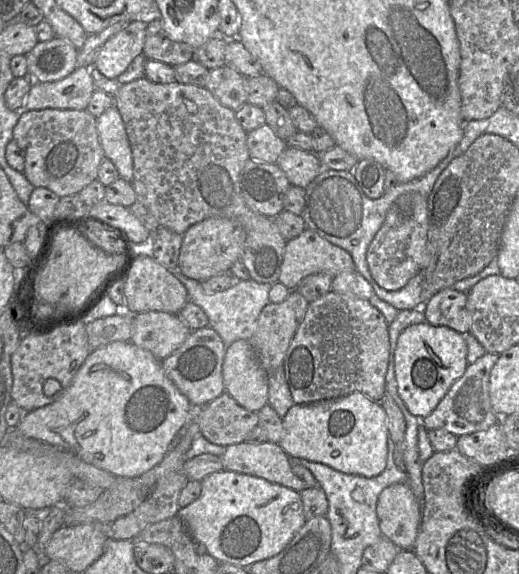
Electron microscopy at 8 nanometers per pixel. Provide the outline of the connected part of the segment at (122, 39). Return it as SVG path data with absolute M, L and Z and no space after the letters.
M148 21L129 22L104 43L94 62L94 66L104 76L117 78L135 57L143 54Z

